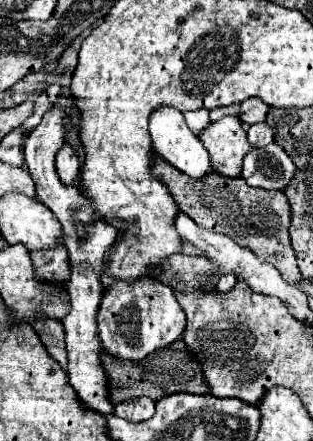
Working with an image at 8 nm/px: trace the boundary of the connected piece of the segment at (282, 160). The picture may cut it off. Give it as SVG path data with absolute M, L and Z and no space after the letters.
M270 143L262 149L252 149L246 155L242 179L250 187L284 191L294 179L294 171L296 167L286 151L280 145Z

